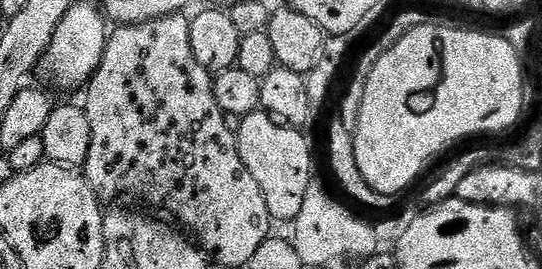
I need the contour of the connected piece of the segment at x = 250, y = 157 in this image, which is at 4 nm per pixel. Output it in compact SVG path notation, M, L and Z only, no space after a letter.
M261 108L241 119L236 126L240 160L244 160L244 168L252 172L252 180L260 184L264 204L268 204L268 212L275 223L293 223L300 214L308 186L315 177L310 142L302 134L305 133L301 129L275 120Z

